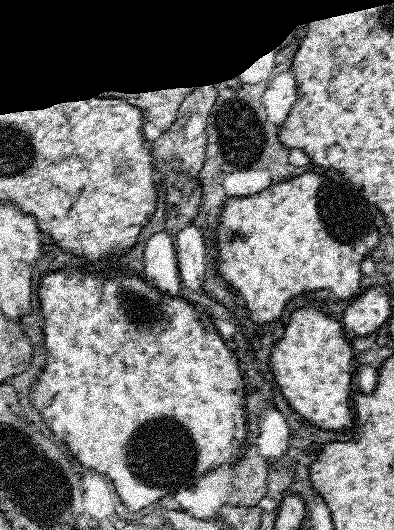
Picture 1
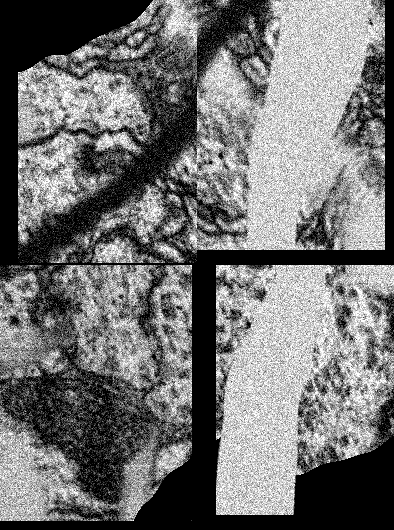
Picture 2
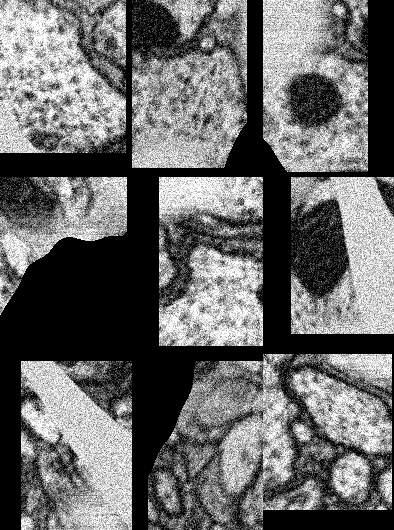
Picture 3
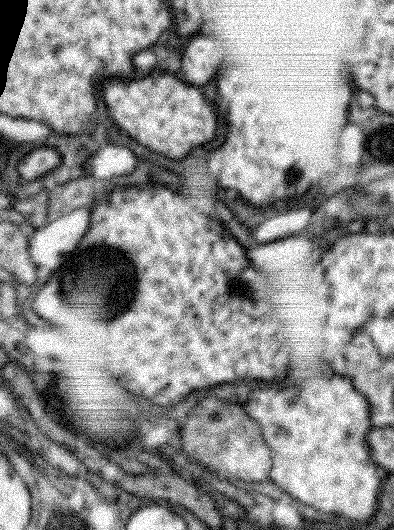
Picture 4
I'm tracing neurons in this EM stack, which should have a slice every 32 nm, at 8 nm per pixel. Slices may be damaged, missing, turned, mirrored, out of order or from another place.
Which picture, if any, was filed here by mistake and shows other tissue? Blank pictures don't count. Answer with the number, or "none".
2

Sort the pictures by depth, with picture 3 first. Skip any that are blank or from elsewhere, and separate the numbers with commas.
3, 4, 1

